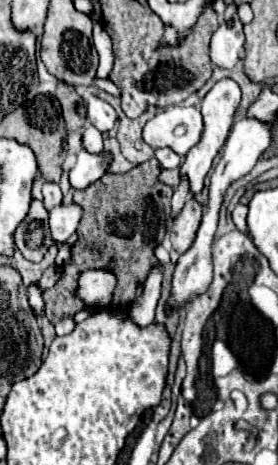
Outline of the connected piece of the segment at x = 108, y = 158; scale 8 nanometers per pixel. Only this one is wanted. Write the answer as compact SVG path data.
M81 149L77 155L77 163L69 173L71 187L75 189L89 187L91 183L95 183L97 179L101 179L107 173L111 161L113 161L113 155L107 149L99 153L89 153L87 149Z

